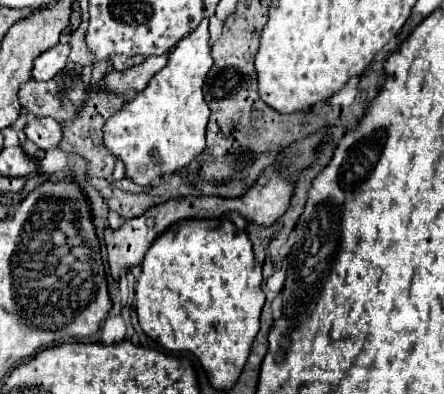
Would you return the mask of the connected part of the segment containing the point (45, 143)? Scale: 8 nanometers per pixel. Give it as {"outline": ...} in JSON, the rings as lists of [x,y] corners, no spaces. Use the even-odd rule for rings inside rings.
{"outline":[[[30,117],[26,125],[26,137],[34,141],[40,149],[48,151],[52,147],[58,147],[58,143],[62,141],[62,127],[54,119]]]}

